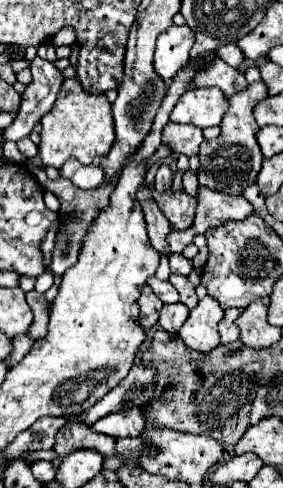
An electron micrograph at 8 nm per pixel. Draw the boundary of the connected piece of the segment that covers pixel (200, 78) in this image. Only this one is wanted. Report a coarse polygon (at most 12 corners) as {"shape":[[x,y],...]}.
{"shape":[[216,57],[196,71],[196,87],[222,89],[226,97],[248,85],[238,69]]}

